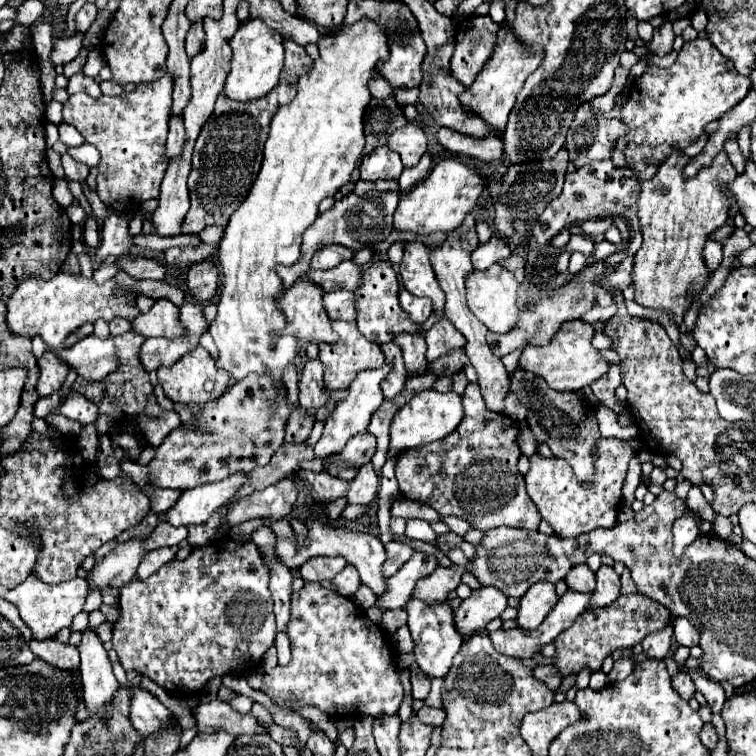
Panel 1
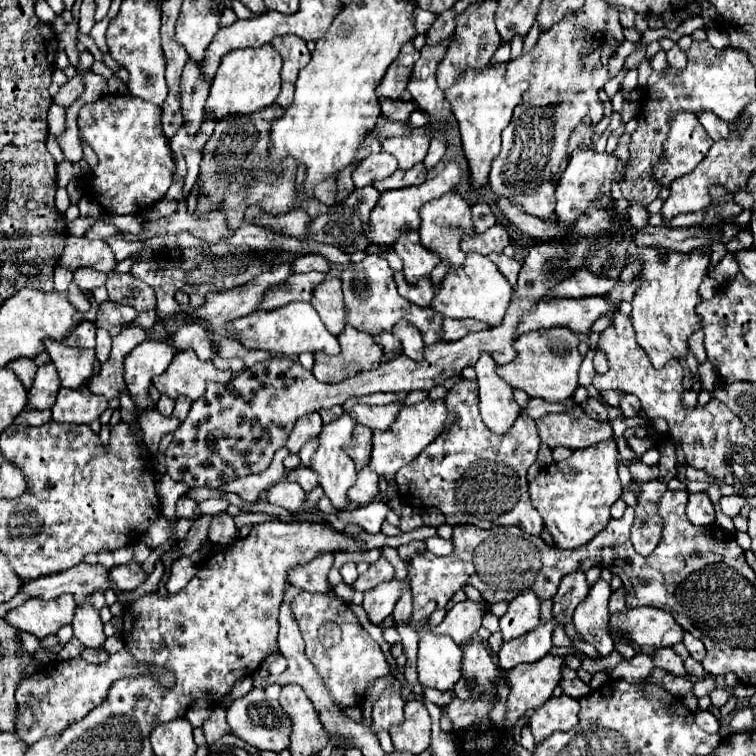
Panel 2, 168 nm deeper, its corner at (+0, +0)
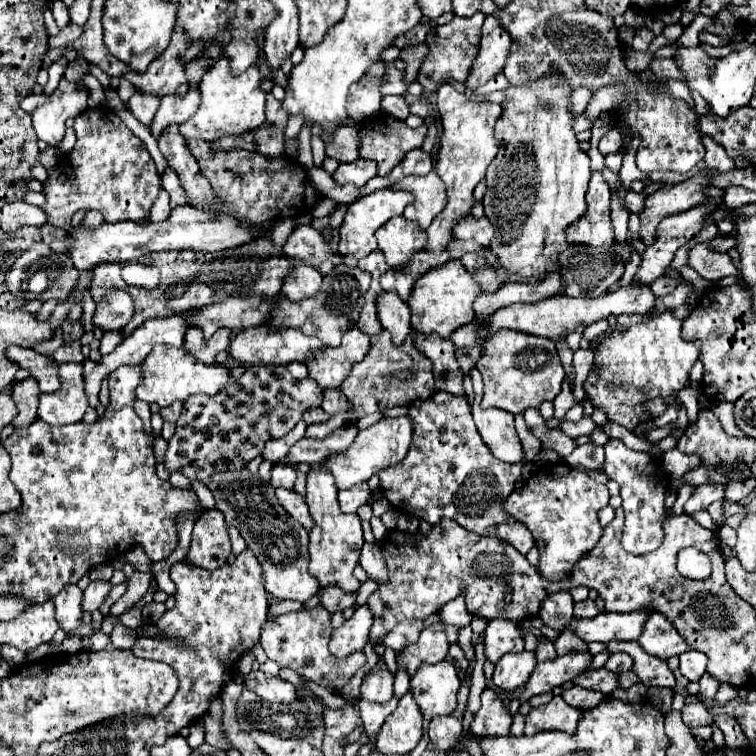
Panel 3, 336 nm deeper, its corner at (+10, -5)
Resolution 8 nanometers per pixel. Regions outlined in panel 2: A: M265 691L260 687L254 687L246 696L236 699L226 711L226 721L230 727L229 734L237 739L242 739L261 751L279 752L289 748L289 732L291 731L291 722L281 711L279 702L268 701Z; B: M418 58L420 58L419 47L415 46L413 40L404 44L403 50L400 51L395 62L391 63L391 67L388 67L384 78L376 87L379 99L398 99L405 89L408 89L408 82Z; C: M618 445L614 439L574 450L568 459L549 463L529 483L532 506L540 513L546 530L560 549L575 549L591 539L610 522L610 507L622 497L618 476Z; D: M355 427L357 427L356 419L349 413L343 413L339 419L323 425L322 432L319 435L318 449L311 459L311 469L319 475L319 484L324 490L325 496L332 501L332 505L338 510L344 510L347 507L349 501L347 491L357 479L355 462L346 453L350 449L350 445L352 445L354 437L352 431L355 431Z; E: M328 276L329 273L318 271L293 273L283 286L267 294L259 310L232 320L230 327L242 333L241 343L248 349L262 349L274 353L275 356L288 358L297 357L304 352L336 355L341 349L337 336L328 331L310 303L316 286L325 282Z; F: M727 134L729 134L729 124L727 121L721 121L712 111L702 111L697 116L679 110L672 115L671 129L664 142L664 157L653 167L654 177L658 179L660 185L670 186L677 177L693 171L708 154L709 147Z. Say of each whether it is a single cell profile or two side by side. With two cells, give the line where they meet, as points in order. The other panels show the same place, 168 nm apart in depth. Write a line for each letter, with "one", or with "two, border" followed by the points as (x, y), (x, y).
A: one
B: one
C: one
D: one
E: two, border (309, 302), (293, 300), (278, 307), (259, 309)
F: two, border (698, 116), (697, 121), (714, 141)

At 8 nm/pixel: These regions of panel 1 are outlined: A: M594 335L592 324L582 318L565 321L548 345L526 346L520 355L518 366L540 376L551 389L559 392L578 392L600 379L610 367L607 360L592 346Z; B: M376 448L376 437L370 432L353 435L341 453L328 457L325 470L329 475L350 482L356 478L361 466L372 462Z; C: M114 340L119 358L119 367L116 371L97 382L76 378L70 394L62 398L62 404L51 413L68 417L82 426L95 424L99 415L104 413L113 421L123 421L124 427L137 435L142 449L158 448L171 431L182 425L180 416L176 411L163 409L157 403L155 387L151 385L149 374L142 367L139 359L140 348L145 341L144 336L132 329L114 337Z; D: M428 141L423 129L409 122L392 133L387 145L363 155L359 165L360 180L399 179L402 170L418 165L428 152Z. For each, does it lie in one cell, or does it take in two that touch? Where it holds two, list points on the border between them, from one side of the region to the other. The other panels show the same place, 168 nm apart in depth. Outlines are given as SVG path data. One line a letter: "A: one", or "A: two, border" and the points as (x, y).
A: one
B: one
C: two, border (71, 391), (75, 390), (91, 400), (98, 408), (99, 414)
D: two, border (386, 145), (399, 156), (404, 168)

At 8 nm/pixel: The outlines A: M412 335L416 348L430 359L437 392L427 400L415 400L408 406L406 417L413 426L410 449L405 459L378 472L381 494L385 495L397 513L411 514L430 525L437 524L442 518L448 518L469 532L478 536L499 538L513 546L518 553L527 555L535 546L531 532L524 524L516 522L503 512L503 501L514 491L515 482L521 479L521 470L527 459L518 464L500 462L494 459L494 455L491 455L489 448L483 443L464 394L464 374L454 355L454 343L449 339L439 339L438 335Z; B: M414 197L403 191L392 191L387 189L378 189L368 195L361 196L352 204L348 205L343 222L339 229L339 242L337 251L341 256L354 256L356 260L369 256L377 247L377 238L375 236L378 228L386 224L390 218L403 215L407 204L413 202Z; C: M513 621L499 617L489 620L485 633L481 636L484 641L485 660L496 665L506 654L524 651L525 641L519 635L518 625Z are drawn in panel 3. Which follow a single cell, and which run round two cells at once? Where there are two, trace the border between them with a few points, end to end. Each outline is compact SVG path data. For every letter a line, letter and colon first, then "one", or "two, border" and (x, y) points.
A: two, border (437, 391), (442, 390), (453, 395), (465, 395)
B: one
C: one

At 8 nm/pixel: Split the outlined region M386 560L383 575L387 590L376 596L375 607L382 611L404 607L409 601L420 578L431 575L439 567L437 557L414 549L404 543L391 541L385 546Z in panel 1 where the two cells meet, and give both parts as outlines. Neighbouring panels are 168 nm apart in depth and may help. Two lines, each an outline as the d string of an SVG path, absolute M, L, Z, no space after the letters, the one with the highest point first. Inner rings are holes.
M391 541L385 546L386 560L383 564L383 575L392 577L404 566L404 563L411 559L414 549L404 543Z
M415 552L404 566L392 577L386 577L387 590L376 596L375 607L382 611L404 607L409 601L420 578L431 575L439 567L437 557L424 552Z

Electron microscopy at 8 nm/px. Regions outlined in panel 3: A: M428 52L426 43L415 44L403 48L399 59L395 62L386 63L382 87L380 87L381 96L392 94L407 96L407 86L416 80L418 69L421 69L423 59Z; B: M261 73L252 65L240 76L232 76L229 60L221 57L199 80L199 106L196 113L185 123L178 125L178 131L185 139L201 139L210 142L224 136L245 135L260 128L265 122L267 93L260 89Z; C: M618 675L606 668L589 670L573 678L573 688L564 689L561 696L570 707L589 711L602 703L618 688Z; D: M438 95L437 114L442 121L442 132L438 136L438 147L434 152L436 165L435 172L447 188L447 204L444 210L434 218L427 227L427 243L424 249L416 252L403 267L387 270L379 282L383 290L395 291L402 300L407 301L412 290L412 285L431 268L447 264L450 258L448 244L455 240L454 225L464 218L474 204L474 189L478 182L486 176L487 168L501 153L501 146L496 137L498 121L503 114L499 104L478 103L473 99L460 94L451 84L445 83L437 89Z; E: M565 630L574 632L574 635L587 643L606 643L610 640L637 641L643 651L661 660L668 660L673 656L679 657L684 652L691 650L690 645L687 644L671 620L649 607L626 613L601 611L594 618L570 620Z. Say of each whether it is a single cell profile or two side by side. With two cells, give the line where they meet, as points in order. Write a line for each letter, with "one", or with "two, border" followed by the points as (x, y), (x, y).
A: two, border (399, 59), (404, 63), (403, 80), (407, 85)
B: one
C: two, border (574, 686), (577, 685), (587, 689), (602, 691), (607, 695)
D: one
E: two, border (655, 612), (645, 622), (637, 640)

